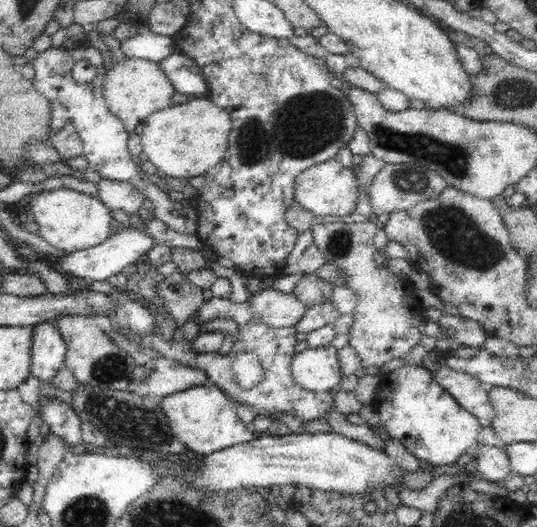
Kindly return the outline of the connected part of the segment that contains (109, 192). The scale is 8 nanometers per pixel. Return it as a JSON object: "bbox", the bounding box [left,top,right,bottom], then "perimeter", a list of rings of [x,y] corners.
{"bbox":[96,179,147,215],"perimeter":[[[101,179],[96,184],[99,199],[112,211],[124,211],[126,215],[137,213],[147,197],[130,183]]]}

